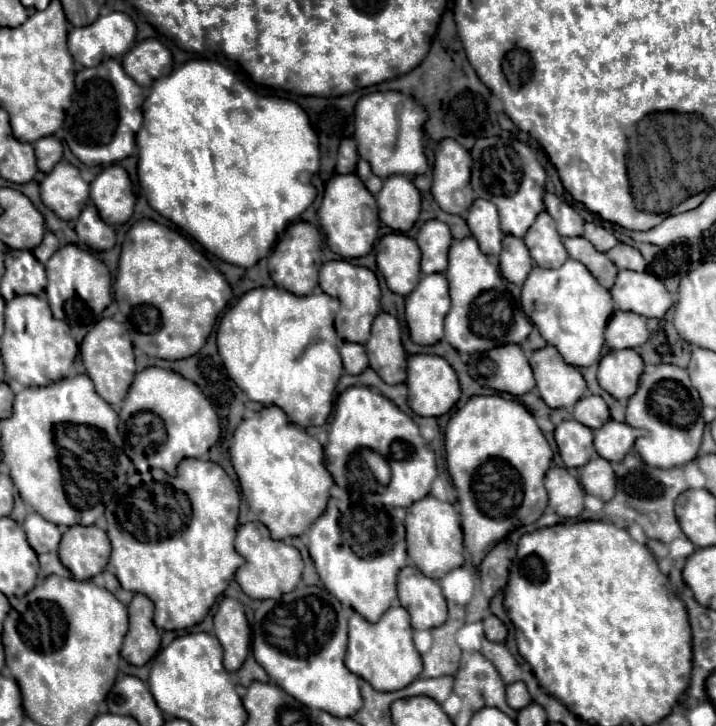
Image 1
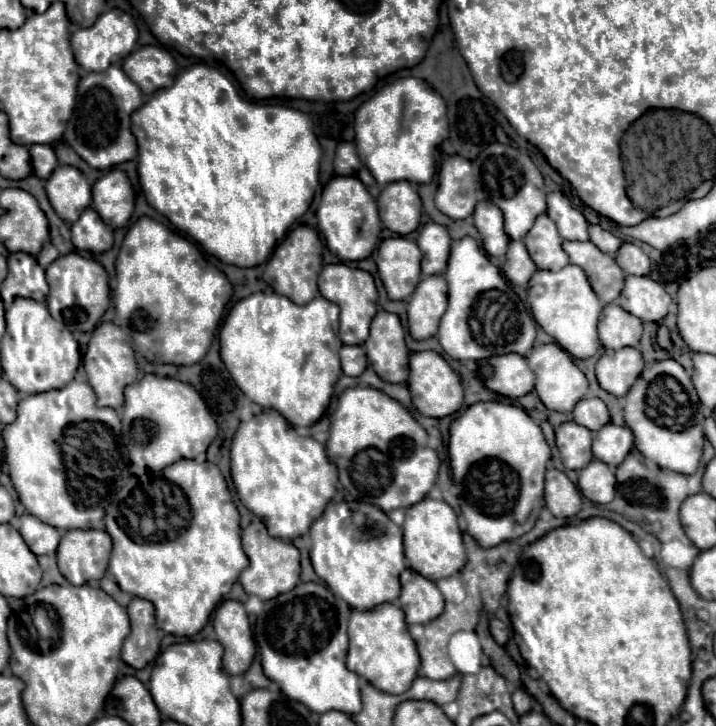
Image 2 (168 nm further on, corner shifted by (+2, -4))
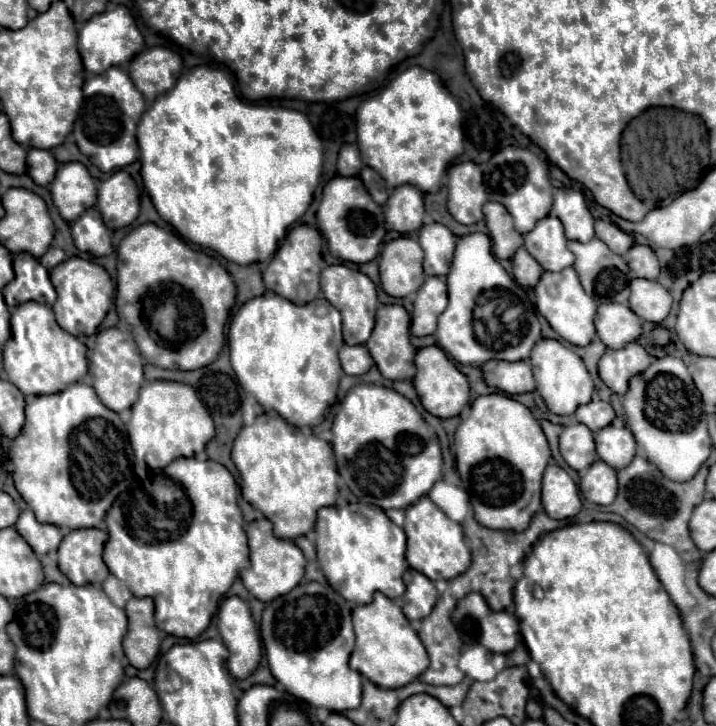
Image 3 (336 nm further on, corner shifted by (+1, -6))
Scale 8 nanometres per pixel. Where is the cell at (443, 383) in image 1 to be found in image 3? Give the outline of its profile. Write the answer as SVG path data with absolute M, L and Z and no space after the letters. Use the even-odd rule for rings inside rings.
M432 345L432 347L424 347L424 349L418 349L416 353L416 377L414 377L414 387L416 387L416 393L420 397L420 403L422 407L430 413L430 415L436 415L440 419L448 419L448 417L456 417L464 411L464 407L468 405L468 379L466 375L446 357L446 353Z

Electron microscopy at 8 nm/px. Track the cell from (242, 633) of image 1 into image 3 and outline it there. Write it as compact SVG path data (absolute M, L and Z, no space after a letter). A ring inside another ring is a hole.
M236 595L222 601L218 611L218 633L230 651L230 675L236 679L246 679L262 659L260 635L246 601Z

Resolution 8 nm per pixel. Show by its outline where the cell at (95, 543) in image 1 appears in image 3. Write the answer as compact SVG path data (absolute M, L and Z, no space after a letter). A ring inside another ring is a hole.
M76 529L66 533L58 547L58 567L74 585L98 585L110 573L102 561L108 533L102 529Z

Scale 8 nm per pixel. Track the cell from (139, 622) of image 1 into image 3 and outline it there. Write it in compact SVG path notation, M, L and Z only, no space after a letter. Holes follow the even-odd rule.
M132 597L126 603L128 633L122 641L132 667L146 669L158 655L160 633L154 625L154 601L150 597Z

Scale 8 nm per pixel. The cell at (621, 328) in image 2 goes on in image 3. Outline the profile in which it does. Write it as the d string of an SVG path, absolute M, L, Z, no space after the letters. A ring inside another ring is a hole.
M624 303L600 305L594 325L600 341L610 349L622 349L642 333L642 319Z

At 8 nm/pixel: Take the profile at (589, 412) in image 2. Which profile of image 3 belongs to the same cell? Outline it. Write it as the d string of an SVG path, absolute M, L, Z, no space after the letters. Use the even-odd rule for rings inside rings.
M594 399L594 401L586 403L586 405L580 405L574 415L576 415L576 419L580 423L584 423L594 433L604 429L606 425L610 425L614 421L614 409L612 409L612 405L602 401L602 399Z

